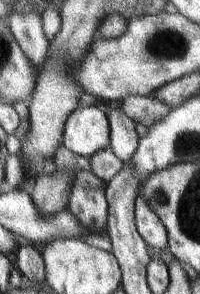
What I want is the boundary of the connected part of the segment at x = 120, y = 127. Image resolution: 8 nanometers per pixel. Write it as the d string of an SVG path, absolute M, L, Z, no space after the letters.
M112 109L107 119L111 149L123 163L128 163L137 151L139 143L135 123L126 117L121 109Z

